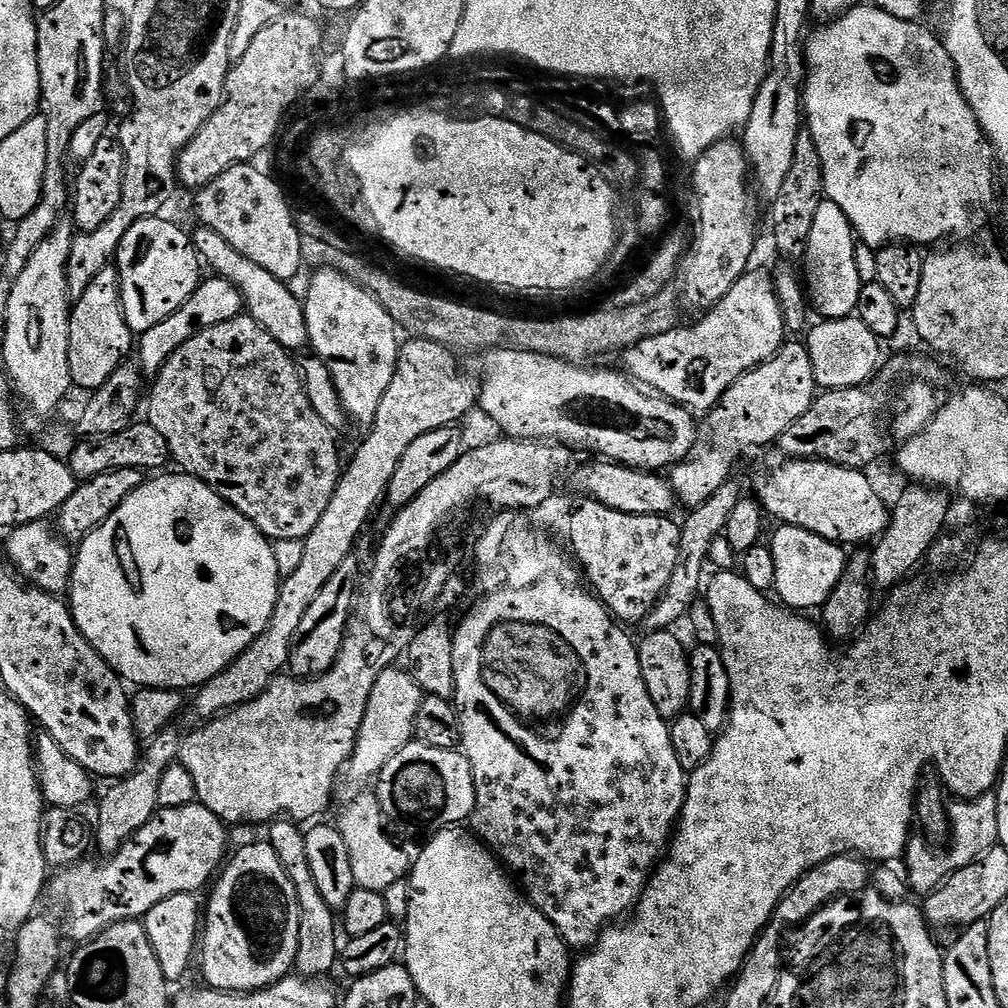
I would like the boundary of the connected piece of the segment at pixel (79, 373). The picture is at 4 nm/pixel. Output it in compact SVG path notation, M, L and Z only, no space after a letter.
M115 267L104 268L81 296L75 297L68 313L70 322L70 378L77 389L85 388L85 393L91 394L102 387L114 374L114 370L121 368L134 352L134 334L130 326L126 326L126 318L122 314L120 301L120 274Z

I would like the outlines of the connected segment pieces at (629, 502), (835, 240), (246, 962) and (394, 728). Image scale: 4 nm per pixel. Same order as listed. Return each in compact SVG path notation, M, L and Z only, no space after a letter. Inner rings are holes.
M611 462L592 463L596 464L584 464L580 469L577 467L570 476L573 490L581 492L581 497L602 502L602 506L610 506L610 510L620 510L622 514L635 516L667 516L678 508L671 483L665 477L663 480L660 472L643 472Z
M830 199L820 201L818 211L814 214L807 239L807 250L803 254L806 262L804 282L811 307L823 319L841 320L857 311L859 296L863 284L858 275L855 248L858 238L852 223L841 209Z
M268 843L244 844L235 852L236 849L223 865L208 904L206 900L198 966L200 962L203 983L207 987L217 988L220 992L257 992L277 984L293 971L298 954L298 898L294 882L290 882L286 870L282 870L282 862L278 862L278 854L274 854Z
M400 666L387 668L384 673L379 674L374 682L374 690L370 690L370 702L366 706L366 714L362 718L362 726L358 730L356 745L352 751L352 757L346 765L346 776L352 780L368 780L379 776L382 766L398 754L406 745L413 743L414 720L418 718L418 708L422 699L420 686L414 682L412 673Z

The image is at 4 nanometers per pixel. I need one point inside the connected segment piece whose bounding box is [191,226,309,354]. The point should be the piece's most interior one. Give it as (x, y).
(268, 300)

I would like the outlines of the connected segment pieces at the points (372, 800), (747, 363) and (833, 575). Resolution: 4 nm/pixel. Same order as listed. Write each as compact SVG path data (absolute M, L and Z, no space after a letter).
M368 790L356 796L344 808L338 827L342 838L346 838L346 850L350 850L350 866L354 866L354 882L358 888L384 892L388 886L405 879L410 872L410 856L398 845L392 844L390 837L384 833L386 821L384 811L375 791Z
M755 270L740 276L726 295L701 316L704 317L693 328L678 326L626 349L622 354L622 368L637 385L704 414L716 407L722 394L742 374L765 364L780 352L786 343L786 329L775 279Z
M780 524L777 529L772 536L772 542L770 541L770 549L774 558L776 579L774 592L775 595L780 595L779 603L792 610L823 609L834 586L838 586L844 573L845 549L810 530L802 530L793 524Z

